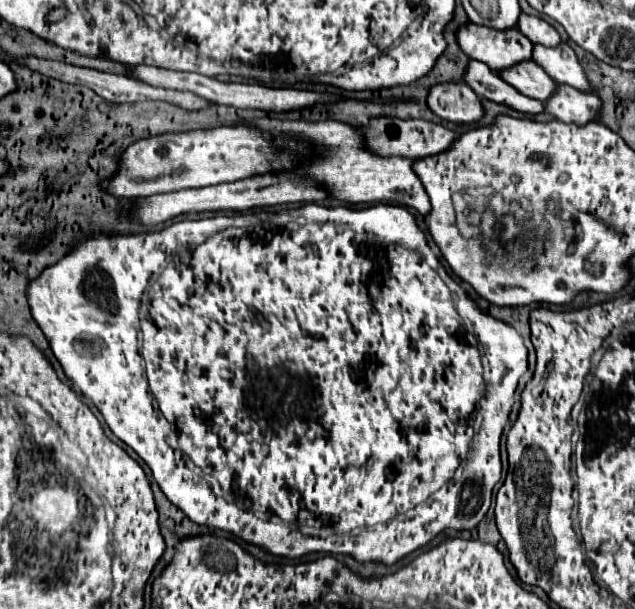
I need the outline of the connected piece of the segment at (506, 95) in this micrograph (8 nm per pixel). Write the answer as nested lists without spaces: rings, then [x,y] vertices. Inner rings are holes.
[[[469,60],[469,66],[465,70],[465,82],[475,90],[479,98],[487,98],[487,100],[511,106],[513,110],[519,110],[525,114],[543,112],[543,102],[523,96],[503,78],[499,78],[493,70],[489,70],[489,66],[485,66],[483,62]]]

